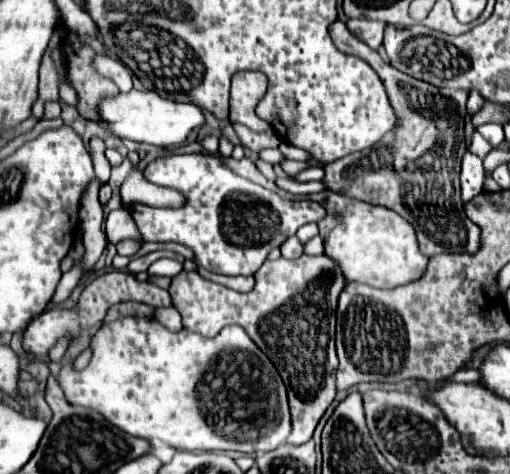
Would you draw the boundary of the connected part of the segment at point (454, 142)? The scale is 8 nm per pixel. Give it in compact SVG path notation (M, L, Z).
M346 23L330 25L334 45L348 55L362 57L382 79L390 105L396 113L396 127L374 147L348 155L324 167L324 187L334 193L350 195L370 205L382 205L402 215L416 231L418 247L424 255L438 253L474 253L480 247L480 229L466 217L460 199L460 161L466 151L464 115L448 107L466 101L466 91L422 93L422 81L400 73L390 63L348 33Z

